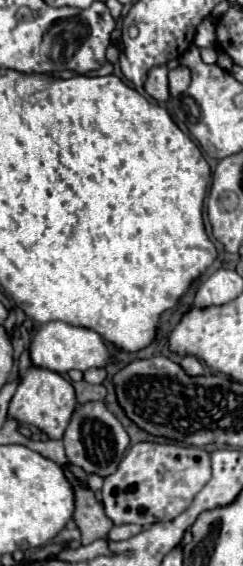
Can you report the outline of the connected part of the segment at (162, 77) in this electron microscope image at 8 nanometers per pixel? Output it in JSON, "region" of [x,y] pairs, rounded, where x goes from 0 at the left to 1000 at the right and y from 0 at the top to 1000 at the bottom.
{"region":[[[634,117],[634,124],[617,124],[601,145],[593,145],[593,159],[650,180],[683,180],[700,173],[691,163],[691,120],[683,117]]]}

